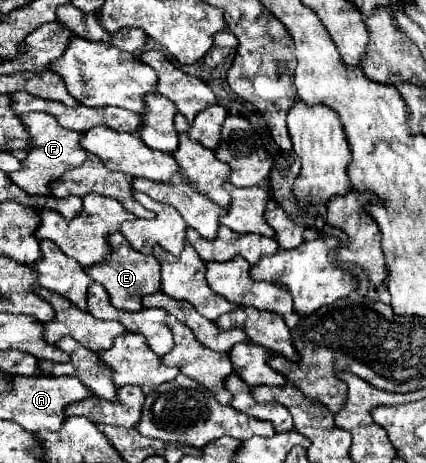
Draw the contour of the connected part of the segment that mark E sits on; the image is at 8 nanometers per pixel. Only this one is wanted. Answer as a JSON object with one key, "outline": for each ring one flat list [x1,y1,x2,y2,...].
{"outline":[[112,232,112,236,108,236,108,246,112,250,108,260,102,260,100,264,86,268,86,272,94,282,106,288,114,308,120,308,126,312,138,312,142,308,140,296,160,290,160,264,156,262,154,256,144,256,132,250,120,232]]}

